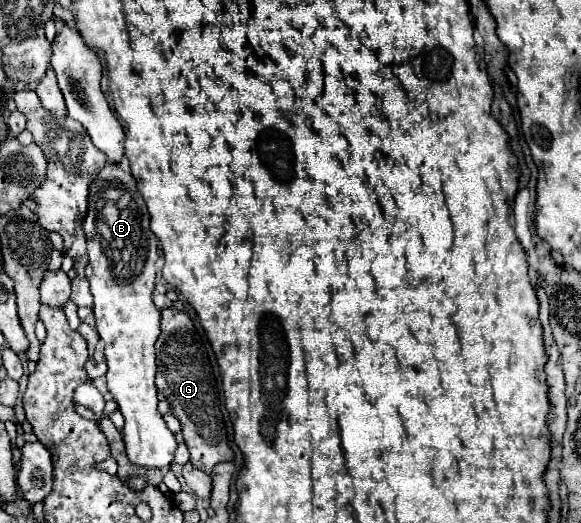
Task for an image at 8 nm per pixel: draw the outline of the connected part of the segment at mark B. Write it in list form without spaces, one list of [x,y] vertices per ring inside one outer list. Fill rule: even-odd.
[[[105,164],[101,174],[93,180],[89,186],[89,210],[83,220],[83,230],[87,234],[87,280],[91,284],[91,294],[95,298],[93,302],[93,314],[97,318],[97,332],[99,338],[105,342],[105,360],[107,360],[107,388],[113,394],[115,402],[119,404],[121,414],[125,416],[125,428],[123,428],[123,440],[127,448],[127,456],[133,464],[147,466],[147,468],[165,468],[173,462],[173,454],[177,448],[175,434],[167,428],[161,412],[157,410],[159,398],[155,388],[155,374],[157,374],[157,362],[155,362],[155,342],[161,332],[161,310],[153,304],[153,290],[155,290],[155,274],[157,274],[157,244],[159,240],[149,230],[149,214],[145,208],[145,202],[135,186],[135,180],[129,172],[125,172],[121,166]]]

